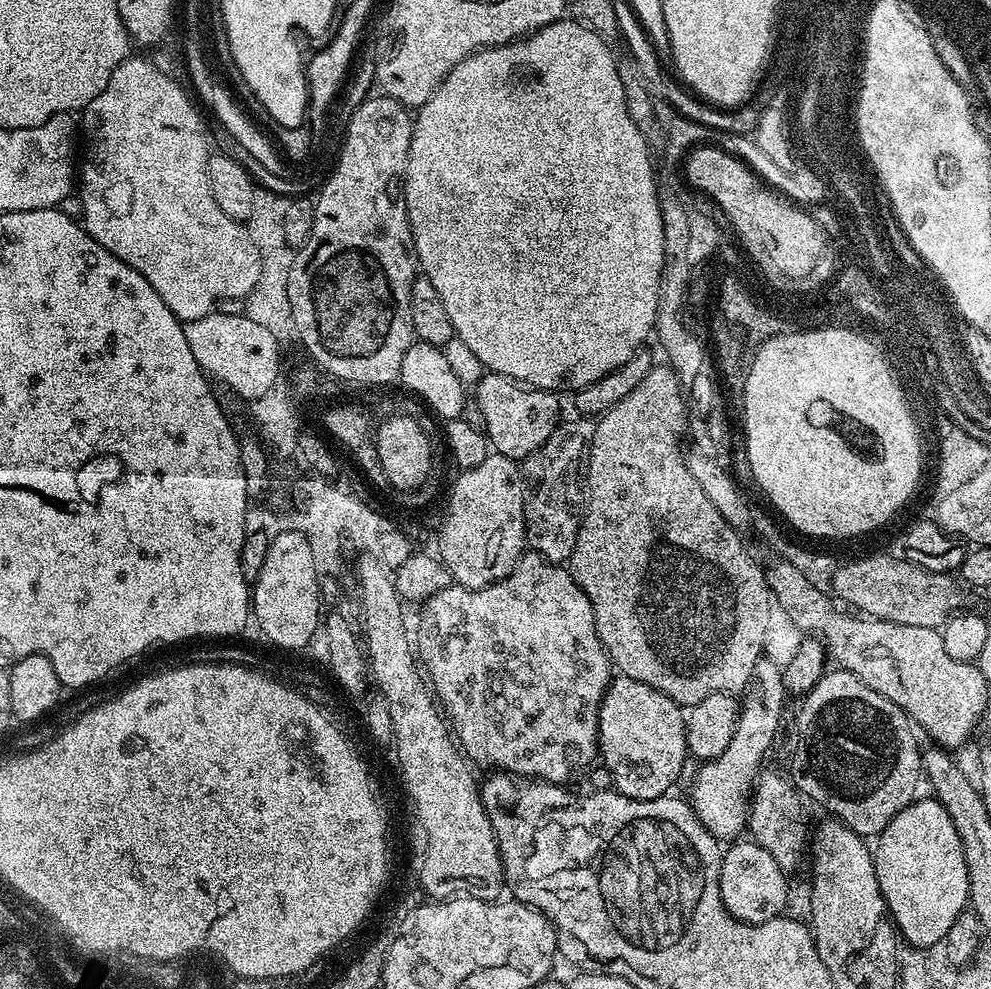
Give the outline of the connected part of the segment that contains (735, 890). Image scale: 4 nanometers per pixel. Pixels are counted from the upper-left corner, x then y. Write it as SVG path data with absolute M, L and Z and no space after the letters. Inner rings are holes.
M744 839L729 843L720 857L720 897L734 919L744 924L761 924L773 920L787 909L784 907L788 904L788 880L784 877L787 876L785 869L774 862L762 845Z

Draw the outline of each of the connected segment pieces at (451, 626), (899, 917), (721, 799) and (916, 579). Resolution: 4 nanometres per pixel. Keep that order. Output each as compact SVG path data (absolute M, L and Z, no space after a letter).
M528 550L520 557L520 561L506 578L485 588L453 586L446 590L438 590L438 594L434 594L426 601L422 611L424 611L424 625L420 628L420 640L418 636L418 656L422 661L423 671L430 681L431 691L443 715L450 721L451 731L459 747L473 765L493 764L491 766L493 769L503 770L520 778L535 778L541 782L563 785L568 782L564 780L571 778L572 772L586 767L592 759L594 761L597 759L600 738L600 703L608 688L608 681L613 679L614 669L609 661L608 652L602 646L596 633L594 610L586 594L574 582L572 573L567 567L551 564L543 556Z
M935 798L917 799L907 804L882 830L874 844L874 863L878 874L878 886L888 904L888 915L899 935L909 940L913 949L932 950L944 940L947 932L959 918L961 912L969 907L968 871L966 858L962 854L962 842L950 814Z
M762 658L754 666L752 680L742 693L742 707L734 738L718 758L705 760L697 767L691 781L692 811L702 826L718 842L732 842L747 829L748 810L757 779L762 771L760 763L772 748L772 739L780 732L780 719L784 716L784 674L781 665Z
M864 556L849 564L841 563L833 574L831 591L853 604L855 611L865 617L898 622L902 626L939 629L965 607L965 589L955 575L931 572L896 556Z

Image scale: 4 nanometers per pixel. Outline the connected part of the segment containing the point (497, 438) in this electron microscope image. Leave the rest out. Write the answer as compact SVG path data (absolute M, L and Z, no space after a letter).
M485 371L474 385L474 399L482 410L484 427L489 445L499 455L522 462L534 450L538 450L554 434L557 424L562 419L560 413L561 397L554 392L543 392L540 388L529 388L506 378L497 372Z

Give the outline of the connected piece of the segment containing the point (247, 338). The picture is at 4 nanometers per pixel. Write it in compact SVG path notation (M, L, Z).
M210 311L202 318L187 321L184 333L200 368L211 379L216 378L230 386L246 402L262 397L281 373L279 337L243 312Z

